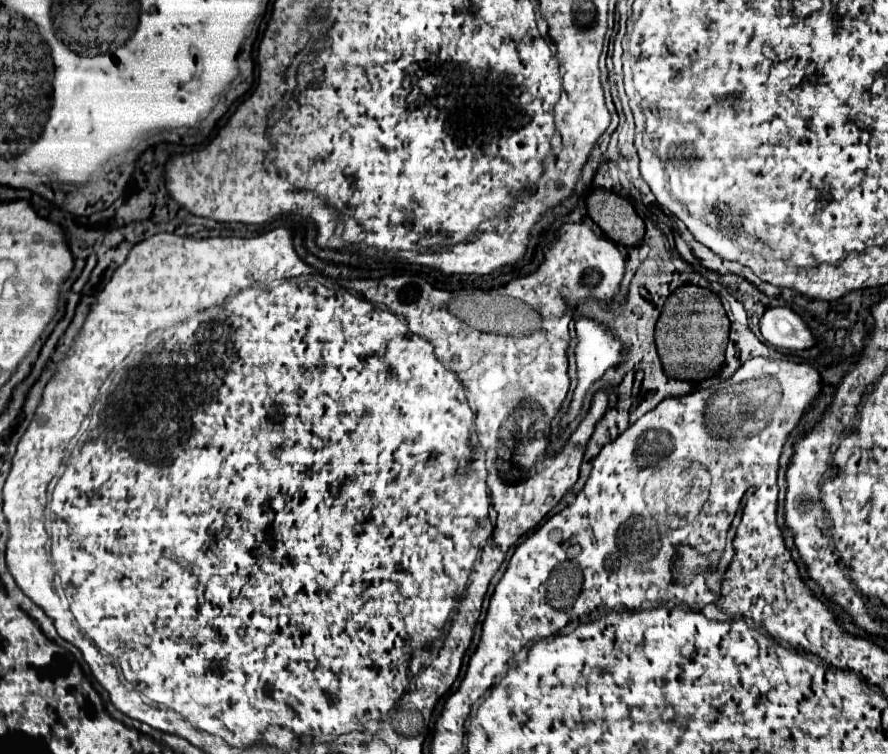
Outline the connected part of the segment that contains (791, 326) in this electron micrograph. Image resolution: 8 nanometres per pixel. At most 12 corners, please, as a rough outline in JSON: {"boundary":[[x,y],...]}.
{"boundary":[[789,307],[767,309],[759,321],[773,347],[807,349],[809,327]]}

